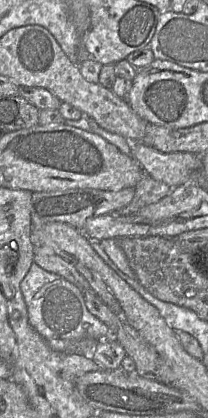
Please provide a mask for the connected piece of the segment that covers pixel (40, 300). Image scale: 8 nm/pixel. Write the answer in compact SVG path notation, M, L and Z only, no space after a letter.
M35 262L21 281L20 289L30 325L53 350L68 353L68 345L82 338L111 338L109 327L88 311L83 292L64 278L45 271Z

